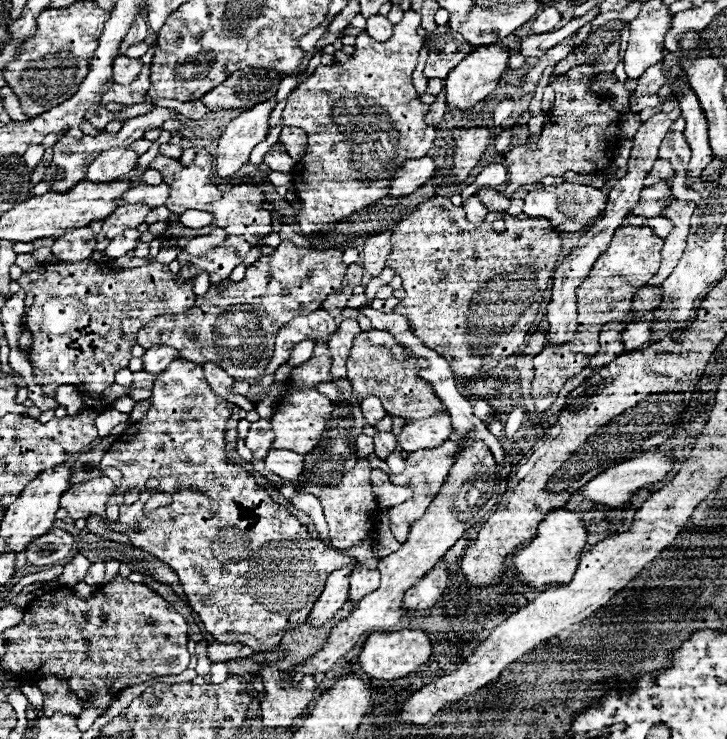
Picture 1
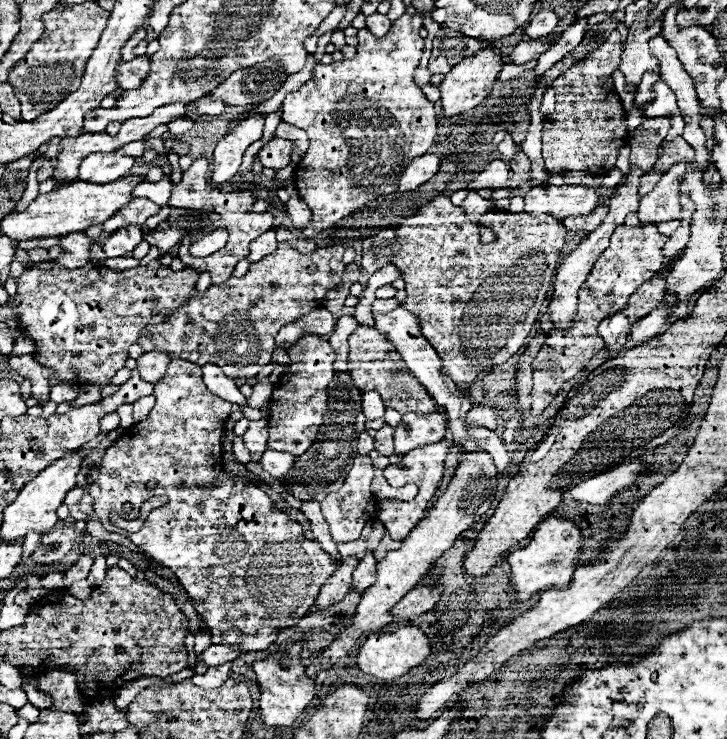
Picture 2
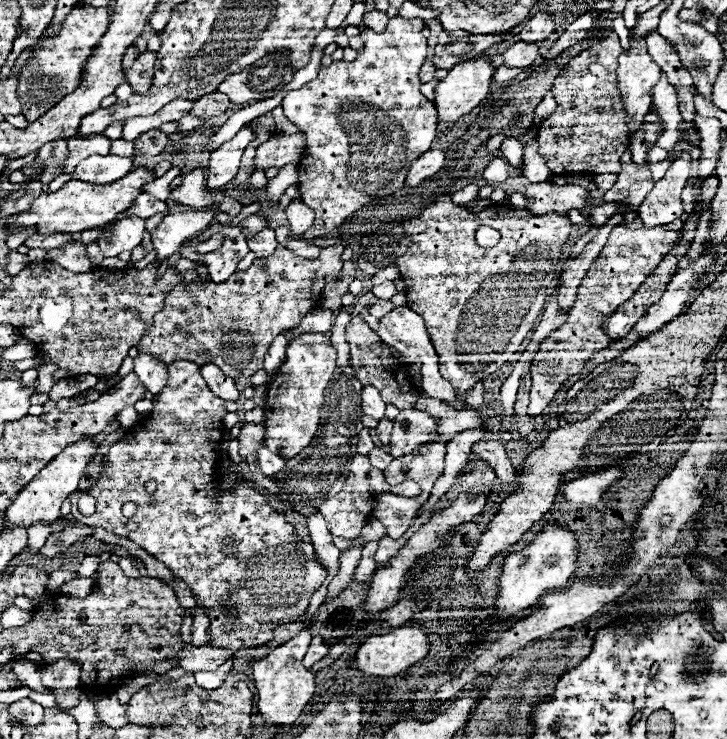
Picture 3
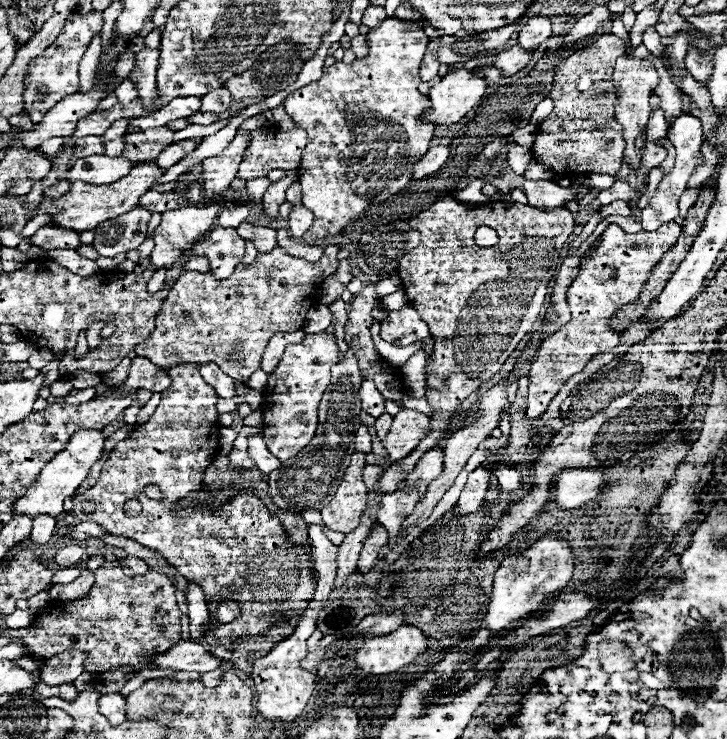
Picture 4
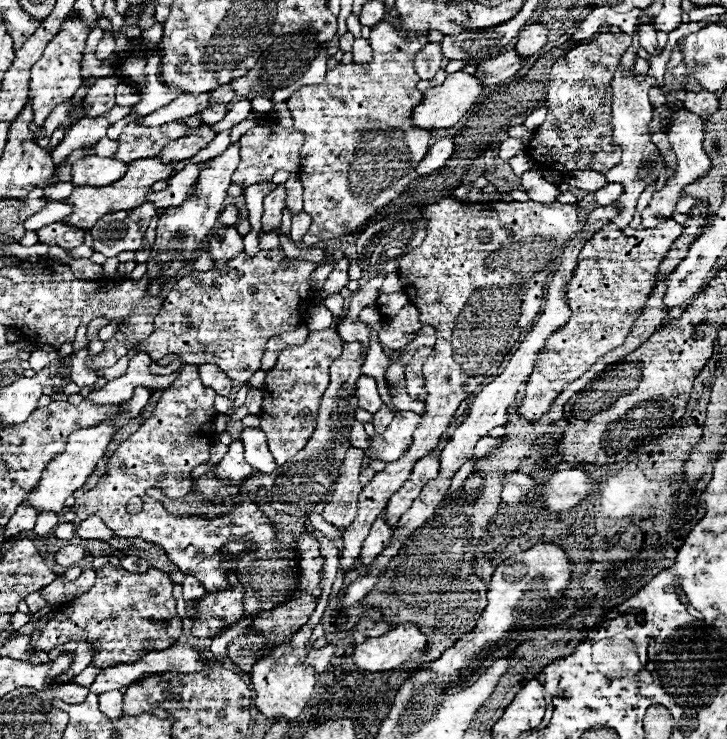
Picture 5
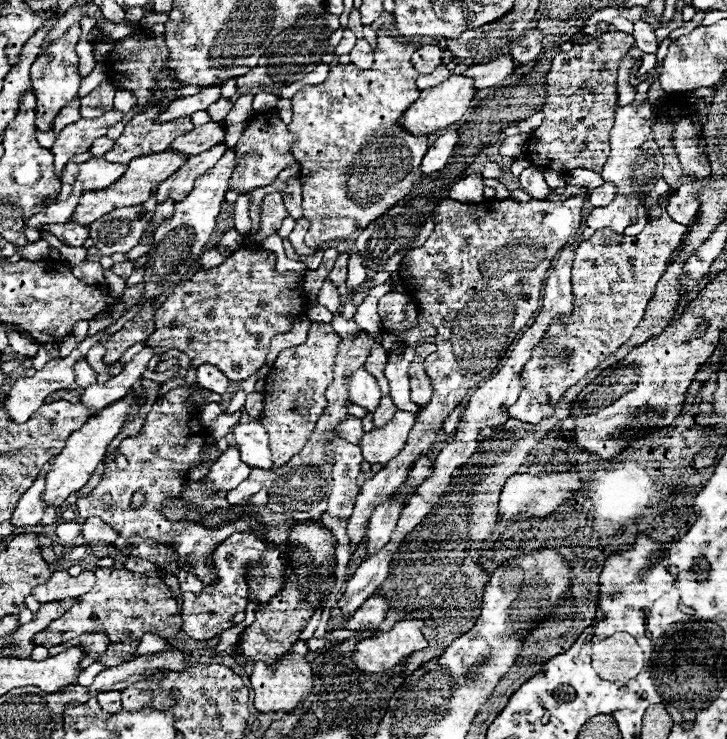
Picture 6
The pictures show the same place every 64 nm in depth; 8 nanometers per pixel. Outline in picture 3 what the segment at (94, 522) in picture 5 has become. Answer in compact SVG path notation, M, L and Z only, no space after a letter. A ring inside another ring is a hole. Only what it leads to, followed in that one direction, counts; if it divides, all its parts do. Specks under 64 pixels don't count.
M68 526L60 532L52 532L46 540L46 544L38 550L38 554L42 558L56 558L56 556L62 556L64 554L64 548L72 546L76 540L84 540L88 534L92 534L92 528L90 526Z

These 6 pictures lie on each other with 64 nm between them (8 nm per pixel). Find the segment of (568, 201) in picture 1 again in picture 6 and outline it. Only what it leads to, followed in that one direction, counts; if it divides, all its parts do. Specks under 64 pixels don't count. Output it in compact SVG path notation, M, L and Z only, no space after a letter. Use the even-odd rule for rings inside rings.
M530 166L526 170L522 170L522 174L518 176L522 188L534 198L534 200L546 200L554 190L544 182L542 178L542 168Z

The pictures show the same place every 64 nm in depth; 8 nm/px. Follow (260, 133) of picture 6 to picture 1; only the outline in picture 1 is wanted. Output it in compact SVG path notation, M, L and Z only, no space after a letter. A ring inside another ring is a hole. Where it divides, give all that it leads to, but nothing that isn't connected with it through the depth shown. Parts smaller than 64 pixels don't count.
M276 150L268 152L264 162L270 166L270 170L276 170L276 172L292 172L292 168L296 164L286 152L282 154L282 152L276 152Z

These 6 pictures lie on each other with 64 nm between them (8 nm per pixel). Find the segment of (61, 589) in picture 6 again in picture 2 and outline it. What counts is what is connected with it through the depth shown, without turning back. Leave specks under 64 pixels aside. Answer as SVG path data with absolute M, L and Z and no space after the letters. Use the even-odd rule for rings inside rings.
M80 580L80 582L74 582L70 588L68 588L68 592L70 594L74 594L76 598L88 598L90 596L90 592L92 592L92 586L88 586L84 580Z

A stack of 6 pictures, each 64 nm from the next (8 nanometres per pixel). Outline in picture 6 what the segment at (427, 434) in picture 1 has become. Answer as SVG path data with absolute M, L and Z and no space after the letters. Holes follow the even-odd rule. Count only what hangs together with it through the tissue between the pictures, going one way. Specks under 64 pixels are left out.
M398 410L394 418L386 426L382 426L382 430L366 432L360 442L364 460L368 460L370 464L386 464L392 458L396 458L404 450L408 432L412 430L414 422L416 422L414 412Z

